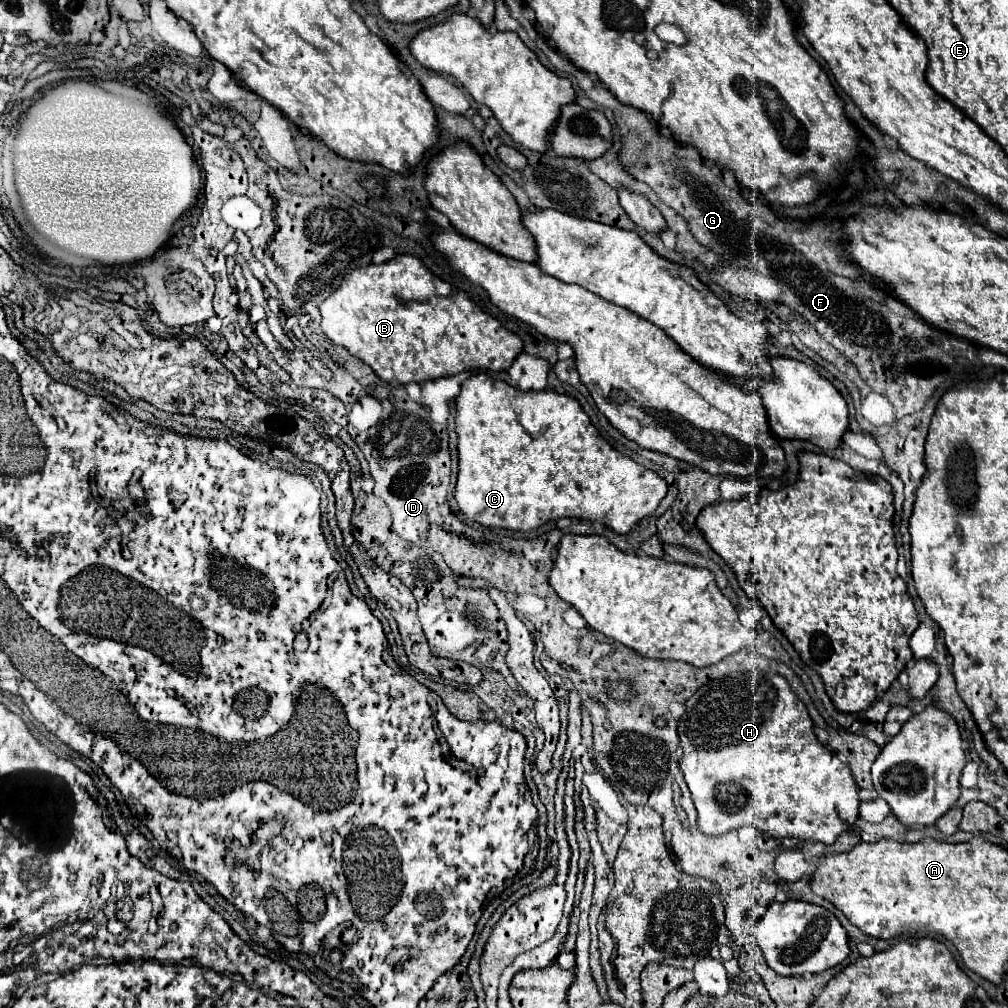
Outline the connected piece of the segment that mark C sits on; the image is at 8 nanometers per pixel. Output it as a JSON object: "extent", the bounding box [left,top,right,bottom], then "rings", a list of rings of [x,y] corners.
{"extent":[454,372,668,534],"rings":[[[476,372],[470,378],[466,378],[462,382],[462,390],[456,396],[456,434],[458,434],[458,478],[456,478],[456,490],[454,490],[454,498],[460,506],[460,510],[466,514],[468,520],[478,522],[482,526],[488,528],[508,528],[508,530],[534,530],[550,520],[558,520],[558,518],[566,518],[566,516],[576,516],[582,520],[598,520],[604,522],[606,526],[610,526],[614,532],[618,534],[626,534],[632,530],[632,526],[642,518],[648,516],[656,510],[656,506],[660,504],[660,500],[666,496],[668,484],[664,478],[660,478],[658,474],[654,474],[652,470],[644,468],[642,464],[634,462],[632,458],[622,456],[616,448],[612,448],[600,434],[598,430],[592,426],[590,418],[586,416],[586,412],[582,410],[580,402],[572,396],[566,394],[558,394],[554,390],[520,390],[520,388],[512,388],[510,384],[506,384],[504,380],[494,380],[484,372]]]}

